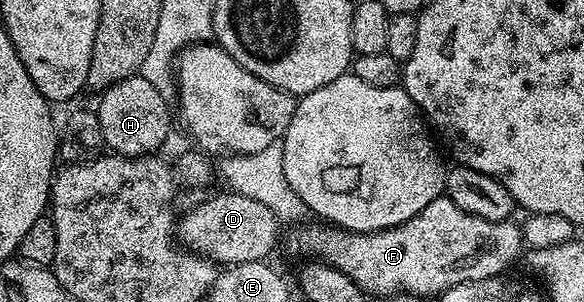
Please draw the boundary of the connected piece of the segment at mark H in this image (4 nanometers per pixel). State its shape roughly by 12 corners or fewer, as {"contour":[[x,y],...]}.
{"contour":[[138,73],[101,92],[102,142],[152,155],[171,104]]}

